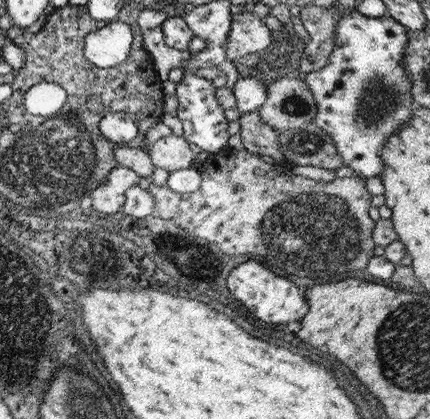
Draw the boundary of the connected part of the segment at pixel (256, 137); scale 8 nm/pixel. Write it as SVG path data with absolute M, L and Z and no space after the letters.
M257 111L242 113L237 121L241 143L248 152L268 155L273 161L283 157L283 147L278 138L279 131L262 123Z

